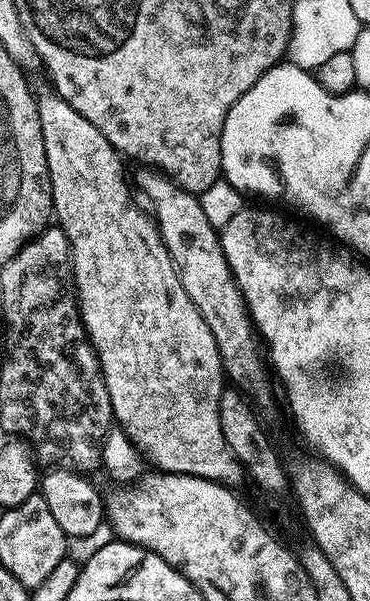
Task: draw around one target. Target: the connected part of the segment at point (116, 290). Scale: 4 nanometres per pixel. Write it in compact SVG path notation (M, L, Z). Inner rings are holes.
M55 93L48 94L38 97L37 115L41 118L39 135L45 142L45 158L50 175L50 187L53 190L53 213L69 242L69 257L73 265L73 286L77 293L81 324L89 334L89 341L93 344L93 349L97 352L97 359L101 362L101 377L105 380L107 393L111 397L116 426L125 432L140 454L142 451L157 466L154 468L158 472L210 479L212 483L222 483L226 489L237 489L241 478L246 478L247 472L240 460L233 456L224 439L223 429L220 427L223 368L215 337L211 333L207 321L203 321L203 313L199 313L195 301L191 301L191 297L187 297L187 289L183 289L181 278L178 277L177 270L173 266L173 257L169 255L167 245L161 239L156 219L148 210L145 212L133 200L133 195L129 192L129 183L125 180L125 167L121 164L122 156L110 145L107 137L103 137L103 133L99 129L95 129L95 125L91 125L91 121L87 121L87 117L75 113L75 109L71 109L67 105L67 101L63 101Z

